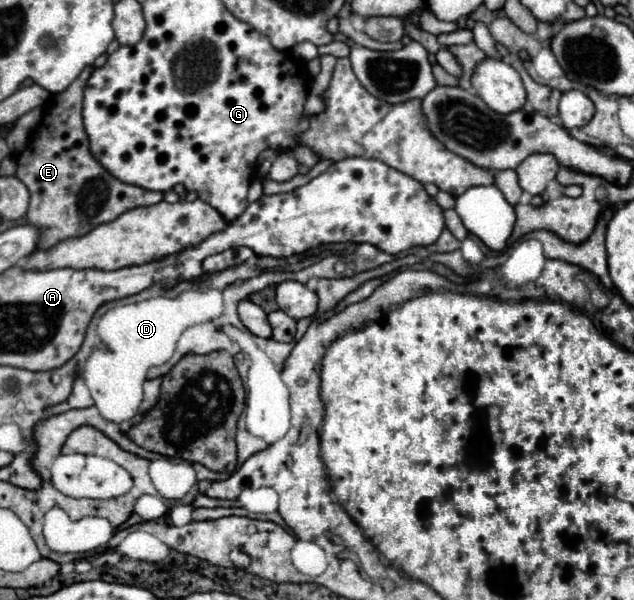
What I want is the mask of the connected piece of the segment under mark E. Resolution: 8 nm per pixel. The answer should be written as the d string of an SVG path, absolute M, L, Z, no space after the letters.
M84 68L80 72L80 76L62 92L62 94L54 94L46 106L44 106L44 118L42 124L36 128L36 132L32 134L28 146L16 154L16 178L20 178L26 188L30 190L30 208L28 208L28 224L38 226L40 232L40 244L38 248L52 248L54 244L58 244L60 240L66 240L68 236L78 236L78 234L86 234L92 228L100 226L102 222L112 222L116 220L122 212L138 208L138 206L150 206L156 204L164 198L162 192L152 192L134 184L124 184L118 178L114 178L90 152L90 144L88 144L88 134L84 132L84 122L82 122L82 100L84 100L84 86L90 78L94 68Z

